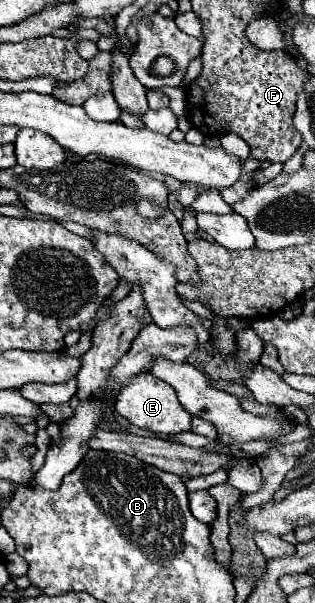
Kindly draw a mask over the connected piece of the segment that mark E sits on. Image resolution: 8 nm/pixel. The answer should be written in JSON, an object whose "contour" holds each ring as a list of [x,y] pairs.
{"contour":[[[151,372],[135,376],[131,380],[131,384],[119,392],[115,410],[125,420],[129,420],[129,424],[135,424],[135,426],[145,428],[155,434],[177,434],[177,432],[191,430],[191,414],[185,412],[183,406],[179,404],[175,390],[169,384],[165,384],[163,380],[155,378]]]}

